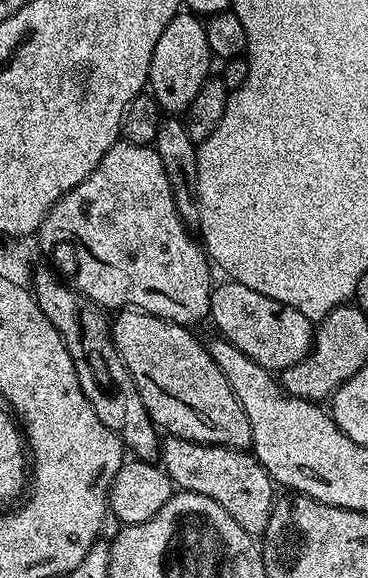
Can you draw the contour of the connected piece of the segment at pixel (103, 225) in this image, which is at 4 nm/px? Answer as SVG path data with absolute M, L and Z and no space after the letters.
M120 139L105 151L101 163L81 184L56 201L43 218L37 238L40 247L55 260L54 268L71 273L70 284L88 301L111 311L124 307L142 309L163 321L191 327L194 321L210 314L213 280L206 252L187 232L188 226L178 215L174 192L155 148Z

